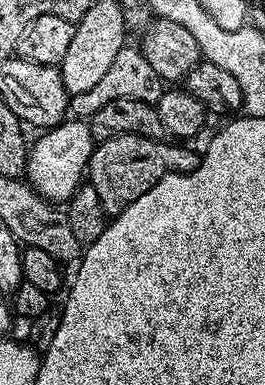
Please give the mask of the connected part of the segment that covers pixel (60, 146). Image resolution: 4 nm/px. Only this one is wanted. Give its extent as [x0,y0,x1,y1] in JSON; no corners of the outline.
[25,117,96,205]

